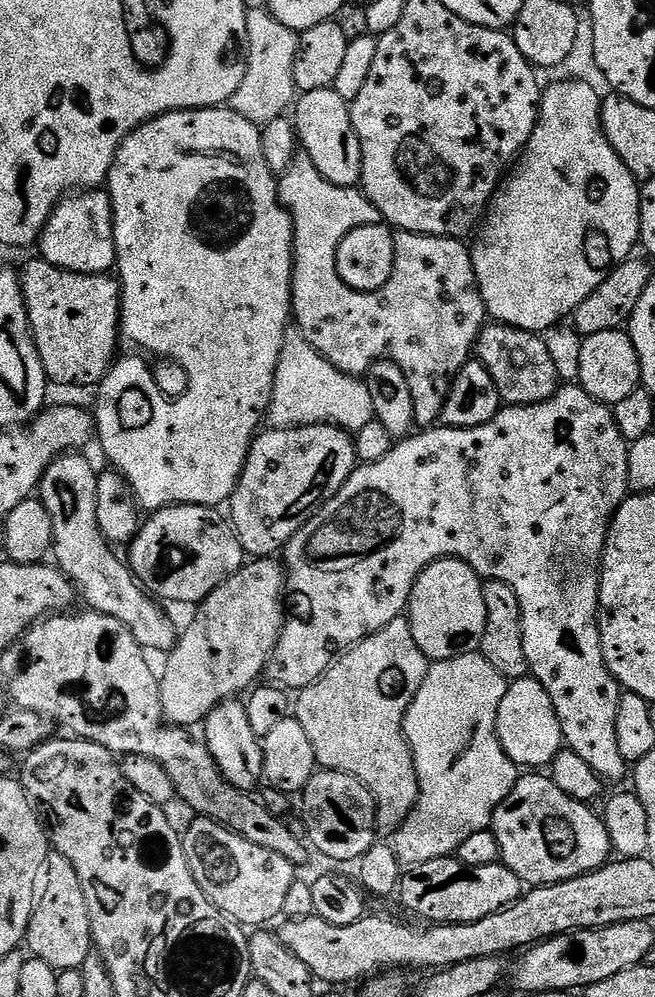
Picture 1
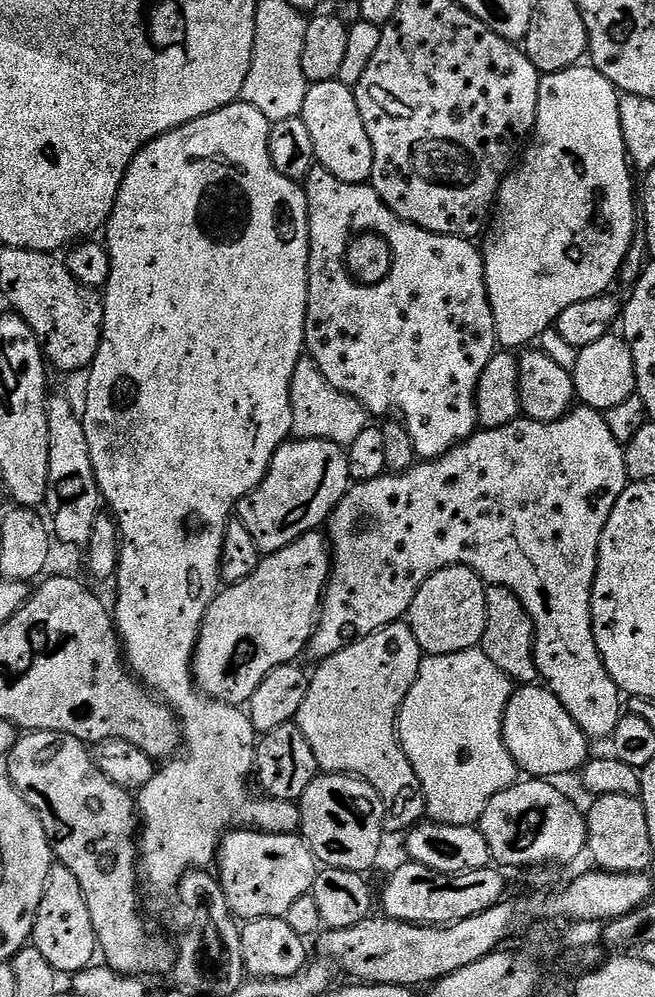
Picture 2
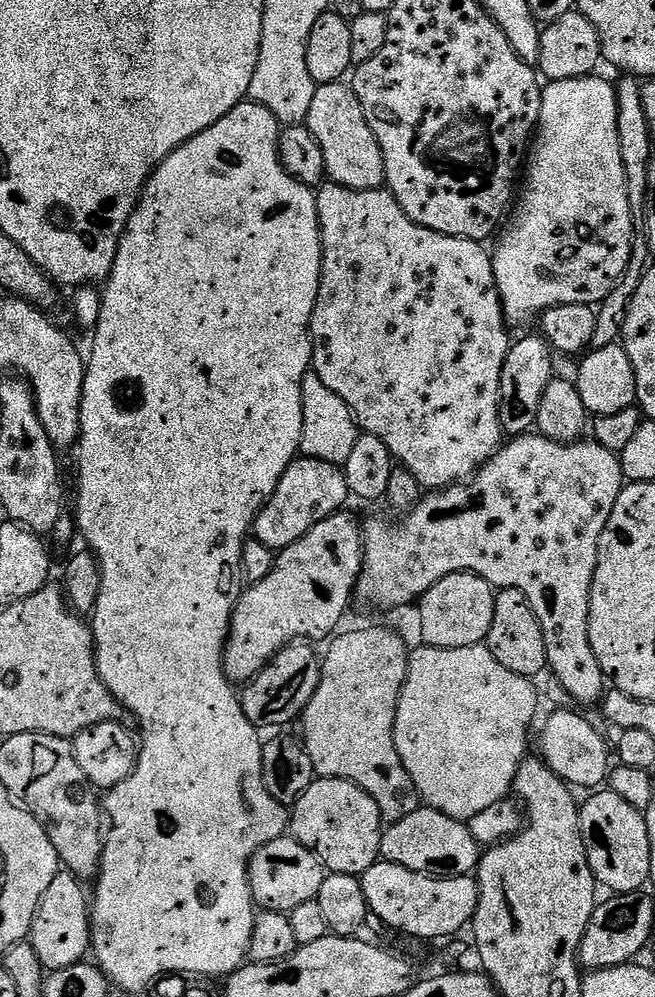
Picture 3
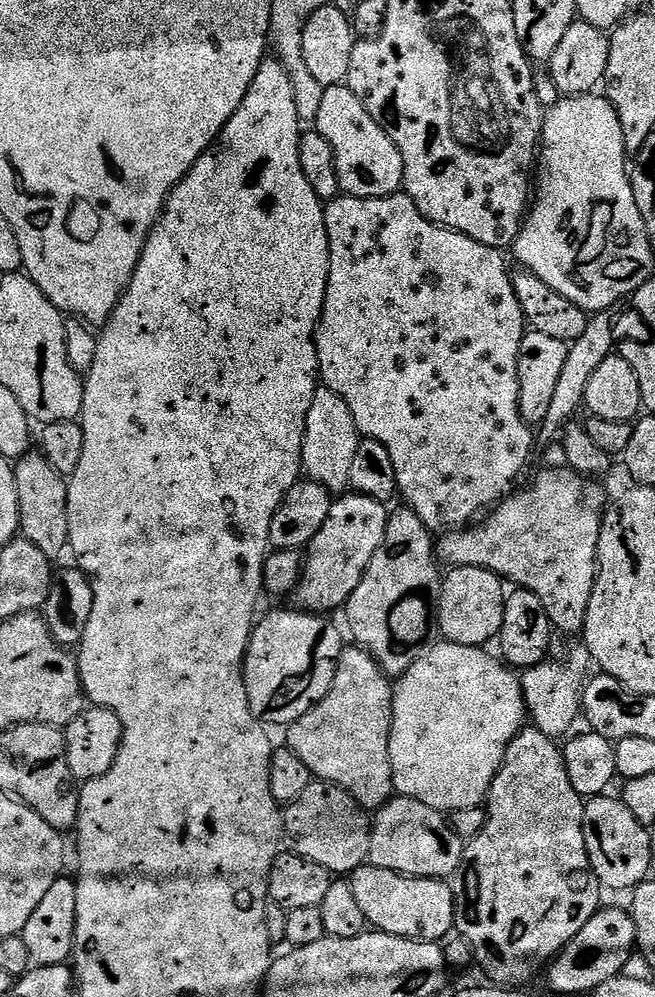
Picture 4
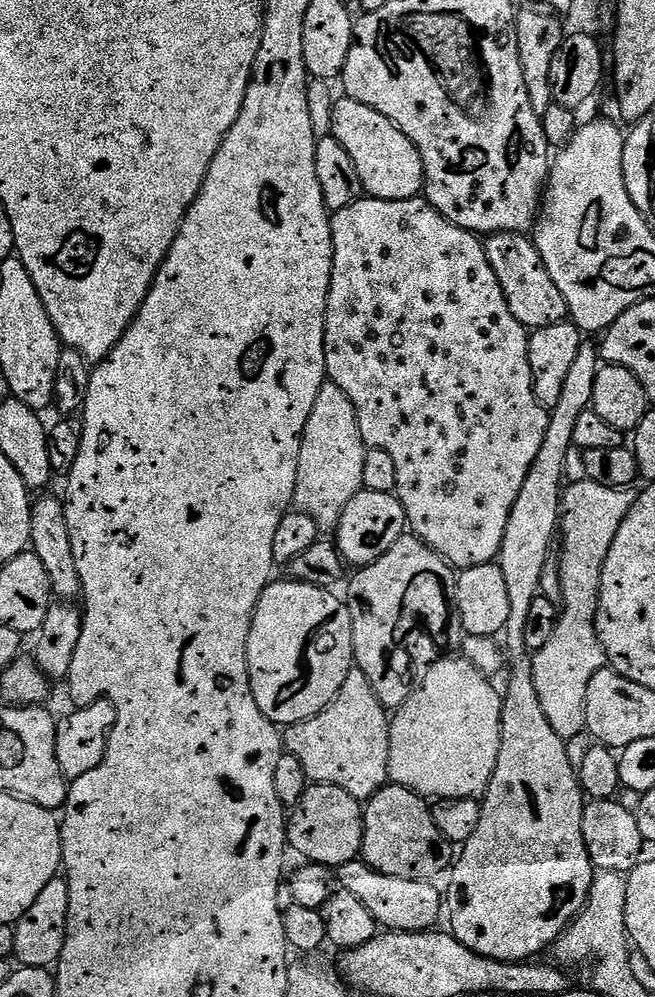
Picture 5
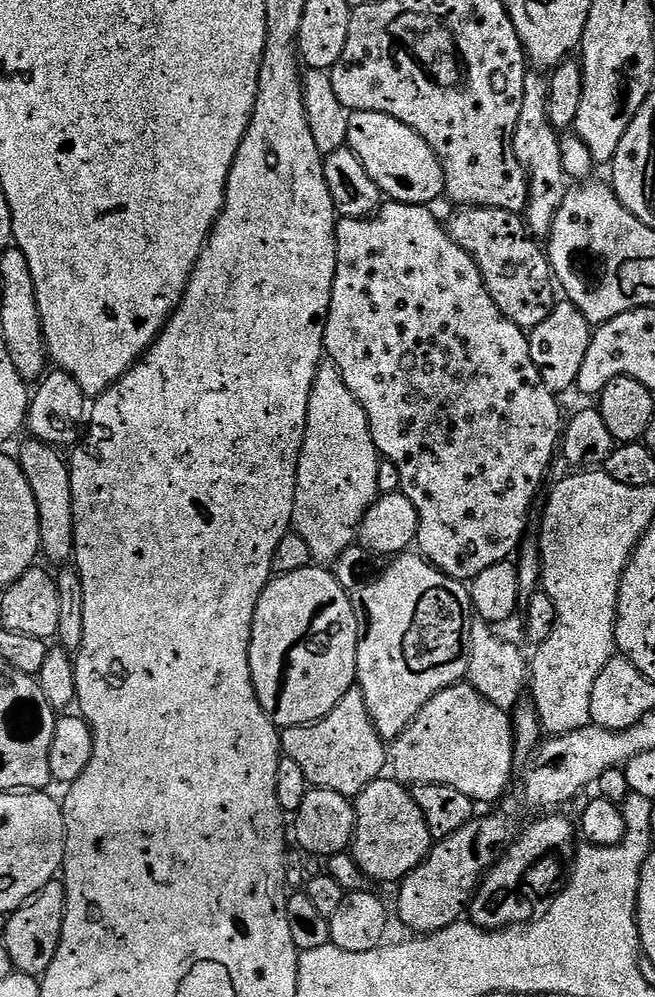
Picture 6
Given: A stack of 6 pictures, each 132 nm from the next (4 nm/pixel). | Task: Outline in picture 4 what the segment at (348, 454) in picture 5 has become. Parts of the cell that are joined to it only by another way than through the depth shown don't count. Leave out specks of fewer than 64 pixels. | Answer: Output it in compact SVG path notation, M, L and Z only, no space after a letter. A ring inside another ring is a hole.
M317 387L314 402L310 402L310 414L306 414L306 434L300 459L303 475L333 494L343 493L350 485L350 469L361 439L354 414L350 414L350 406L346 406L346 402L338 398L334 390Z

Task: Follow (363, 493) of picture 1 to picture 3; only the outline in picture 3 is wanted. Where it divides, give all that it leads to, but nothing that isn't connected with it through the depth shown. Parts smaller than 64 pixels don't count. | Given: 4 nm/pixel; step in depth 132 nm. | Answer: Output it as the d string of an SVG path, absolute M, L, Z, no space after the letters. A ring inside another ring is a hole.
M525 434L509 439L478 469L475 476L467 482L452 484L449 488L429 491L427 495L416 501L411 510L403 513L404 520L372 520L369 524L363 525L364 568L360 571L360 581L356 584L355 599L361 600L368 608L400 608L403 604L415 605L420 597L426 595L435 584L442 582L442 578L455 572L472 572L476 576L482 577L487 584L491 584L497 590L502 588L522 590L526 594L530 606L534 606L534 614L544 631L550 672L556 675L557 682L578 703L599 705L606 691L606 677L598 666L598 658L594 658L594 650L590 646L588 607L590 606L590 590L598 558L598 538L602 538L602 530L606 530L606 522L610 522L614 502L618 502L618 494L623 490L625 483L619 455L606 450L606 446L598 446L591 438L581 438L575 444L559 444L539 434Z

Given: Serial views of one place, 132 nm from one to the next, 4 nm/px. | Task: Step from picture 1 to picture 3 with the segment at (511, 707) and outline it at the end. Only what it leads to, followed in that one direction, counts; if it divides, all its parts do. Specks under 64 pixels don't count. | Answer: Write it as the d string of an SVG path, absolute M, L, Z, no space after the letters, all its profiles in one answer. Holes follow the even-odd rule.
M568 710L554 713L546 722L546 729L540 736L541 759L571 787L594 790L601 787L610 774L608 748L601 734L582 715Z

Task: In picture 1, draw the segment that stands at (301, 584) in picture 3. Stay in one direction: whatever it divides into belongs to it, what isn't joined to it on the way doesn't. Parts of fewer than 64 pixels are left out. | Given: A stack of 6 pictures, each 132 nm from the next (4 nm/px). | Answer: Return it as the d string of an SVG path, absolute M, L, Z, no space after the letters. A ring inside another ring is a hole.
M276 558L249 559L193 612L196 613L192 621L185 628L183 625L175 646L167 653L164 672L162 668L158 676L165 721L186 729L191 729L192 724L203 725L218 705L247 693L261 679L260 674L265 673L280 637L280 627L286 619L286 573L281 561Z

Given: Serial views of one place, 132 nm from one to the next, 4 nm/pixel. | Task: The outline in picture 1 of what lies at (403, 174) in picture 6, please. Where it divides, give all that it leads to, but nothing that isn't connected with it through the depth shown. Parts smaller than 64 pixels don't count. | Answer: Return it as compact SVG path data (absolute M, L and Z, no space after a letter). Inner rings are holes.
M335 87L305 92L295 101L294 123L299 147L310 154L310 162L334 186L357 187L362 174L362 150L358 146L358 134L354 134L352 109L349 101L343 100Z

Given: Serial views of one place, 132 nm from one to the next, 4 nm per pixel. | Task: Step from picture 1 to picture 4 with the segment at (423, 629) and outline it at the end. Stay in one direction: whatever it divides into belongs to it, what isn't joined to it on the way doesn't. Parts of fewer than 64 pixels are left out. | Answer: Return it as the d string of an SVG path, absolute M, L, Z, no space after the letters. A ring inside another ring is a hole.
M452 568L440 585L438 632L447 643L458 646L488 646L500 635L506 584L485 568Z

